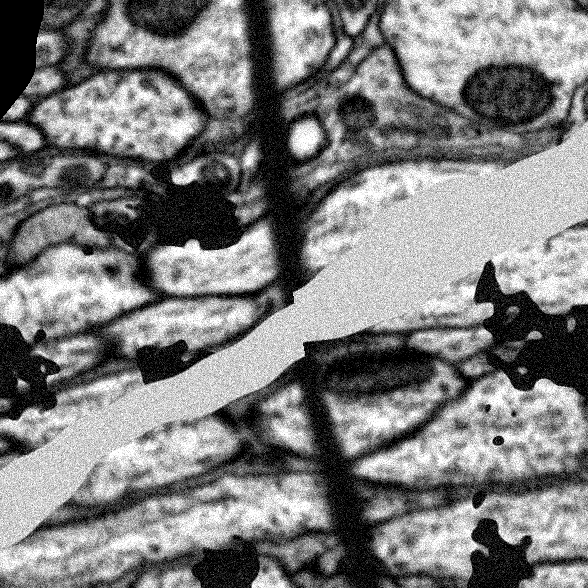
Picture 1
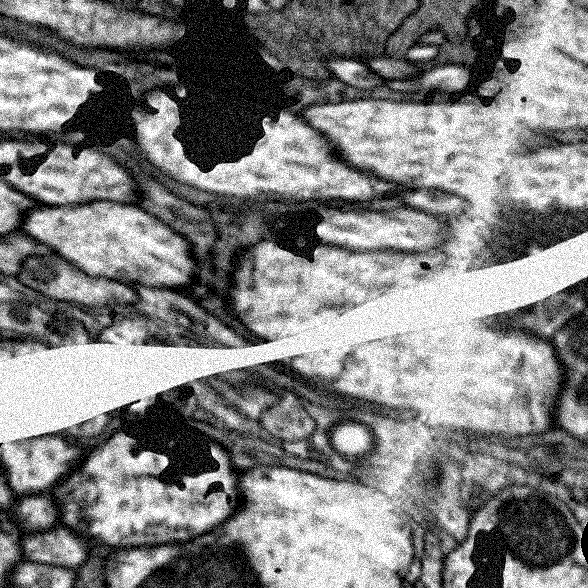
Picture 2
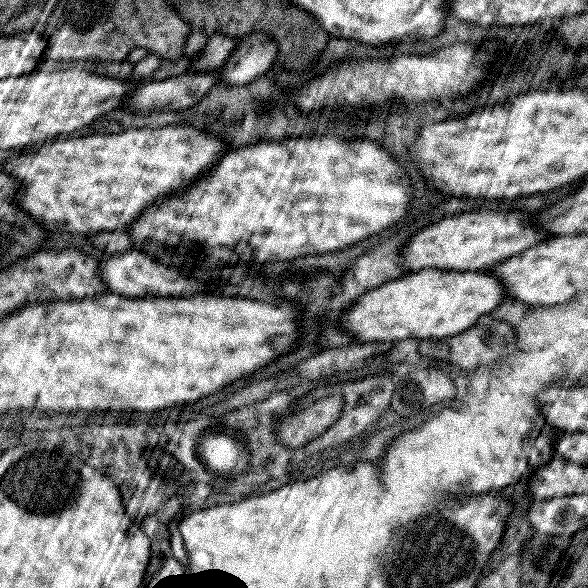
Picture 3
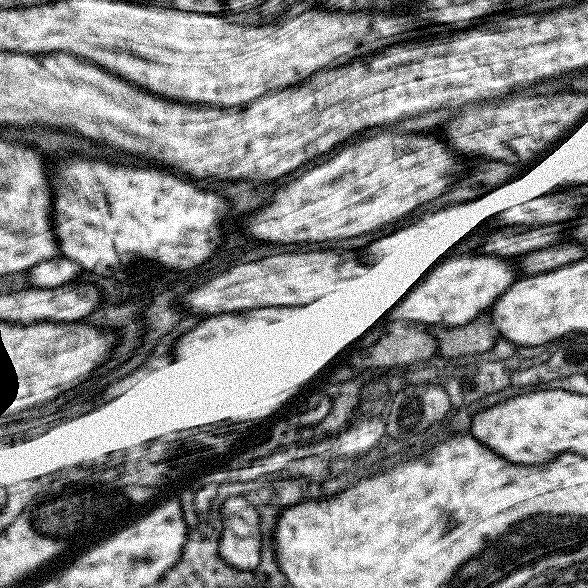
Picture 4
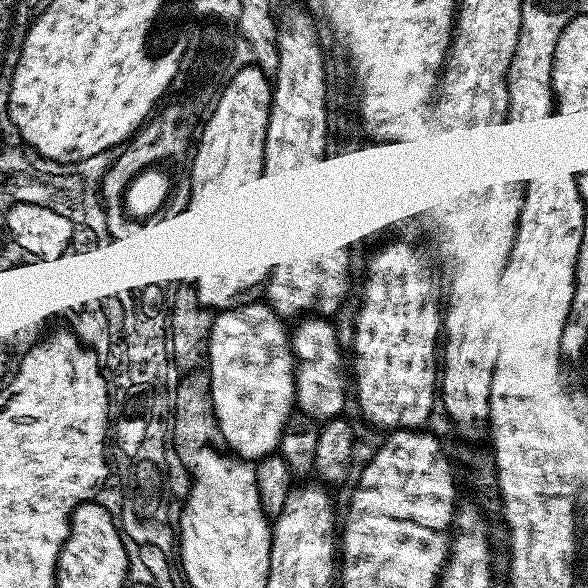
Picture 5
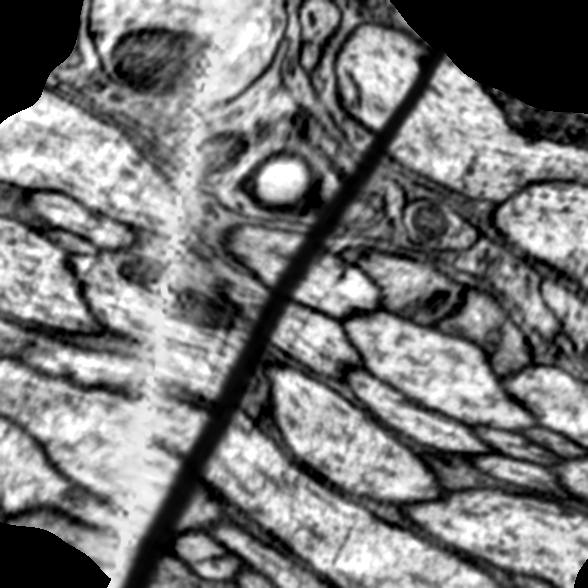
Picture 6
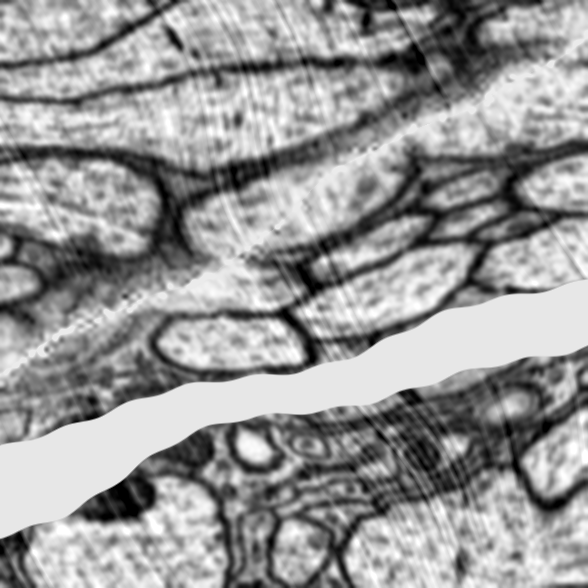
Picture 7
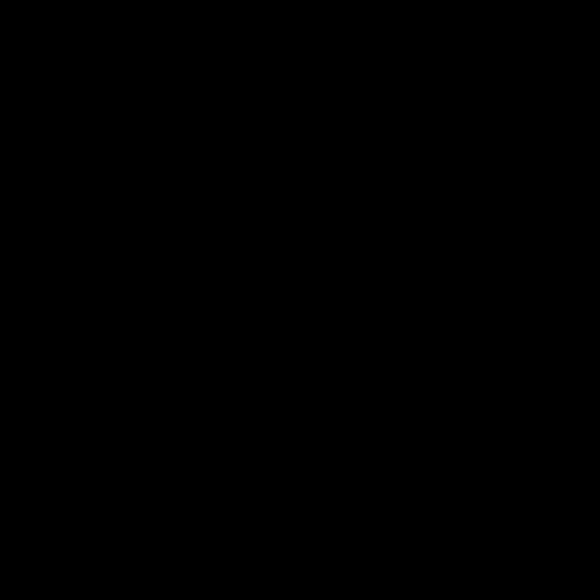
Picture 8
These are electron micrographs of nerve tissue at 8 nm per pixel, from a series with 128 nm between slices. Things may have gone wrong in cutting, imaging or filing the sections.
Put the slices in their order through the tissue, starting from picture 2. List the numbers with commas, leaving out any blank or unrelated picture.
2, 3, 1, 6, 4, 7, 5

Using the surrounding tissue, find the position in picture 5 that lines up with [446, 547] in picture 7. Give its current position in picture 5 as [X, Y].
[65, 420]

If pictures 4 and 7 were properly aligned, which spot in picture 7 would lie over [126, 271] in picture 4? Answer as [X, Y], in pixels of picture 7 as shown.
[98, 246]

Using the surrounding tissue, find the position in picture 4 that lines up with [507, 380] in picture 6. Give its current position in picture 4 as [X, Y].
[514, 303]

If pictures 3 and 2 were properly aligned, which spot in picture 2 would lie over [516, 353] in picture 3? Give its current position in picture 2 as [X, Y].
[43, 288]

